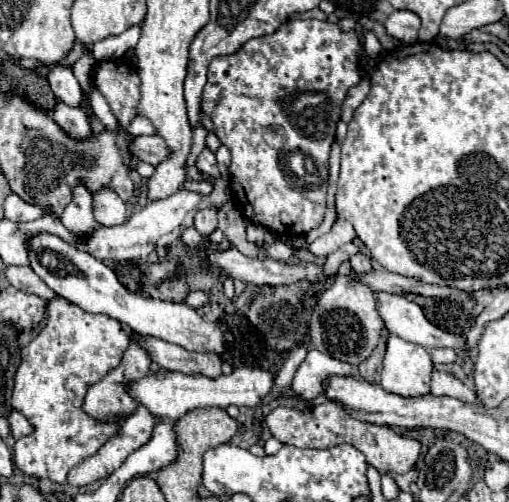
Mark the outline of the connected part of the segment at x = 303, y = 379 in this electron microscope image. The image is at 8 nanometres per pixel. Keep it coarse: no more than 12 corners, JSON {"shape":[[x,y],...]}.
{"shape":[[309,344],[293,390],[313,398],[331,376],[351,376],[353,364]]}

